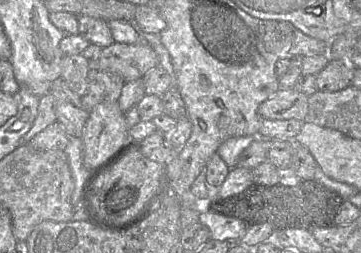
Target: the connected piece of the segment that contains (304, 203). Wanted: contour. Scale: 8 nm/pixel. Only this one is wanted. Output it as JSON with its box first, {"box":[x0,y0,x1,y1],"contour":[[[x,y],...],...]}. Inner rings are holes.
{"box":[212,178,344,231],"contour":[[[313,178],[300,179],[294,186],[285,186],[279,182],[275,185],[252,183],[240,193],[219,198],[212,211],[239,219],[246,223],[247,228],[267,223],[274,231],[287,229],[313,231],[317,228],[335,226],[335,219],[344,201],[340,193]]]}

